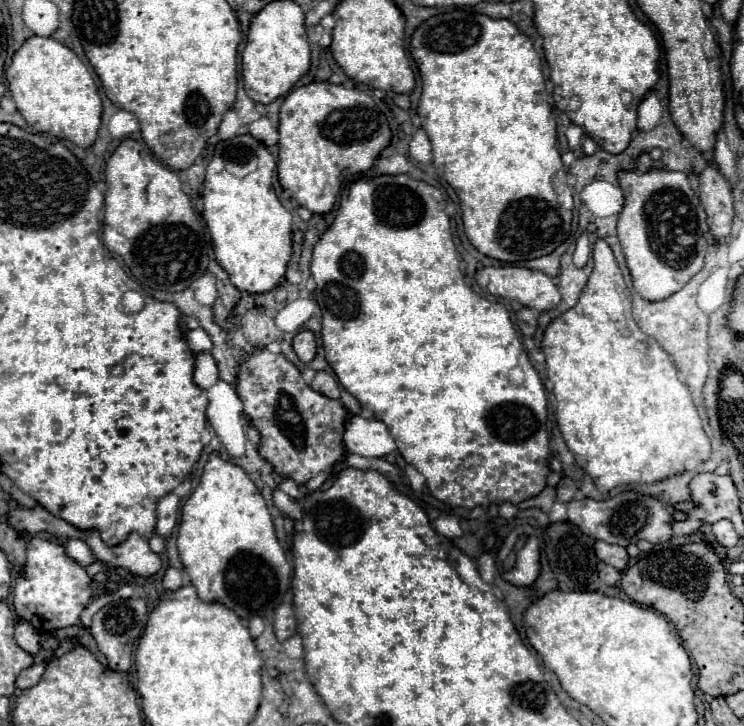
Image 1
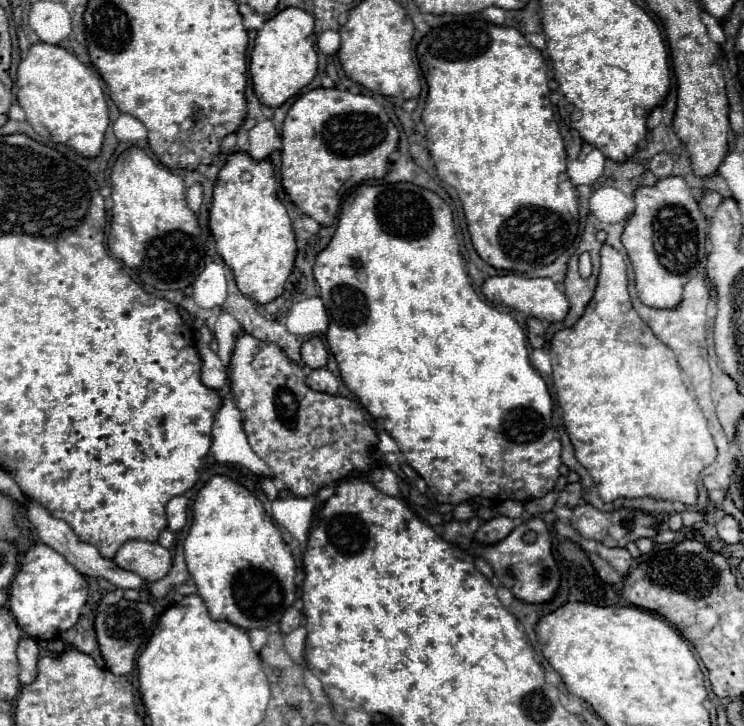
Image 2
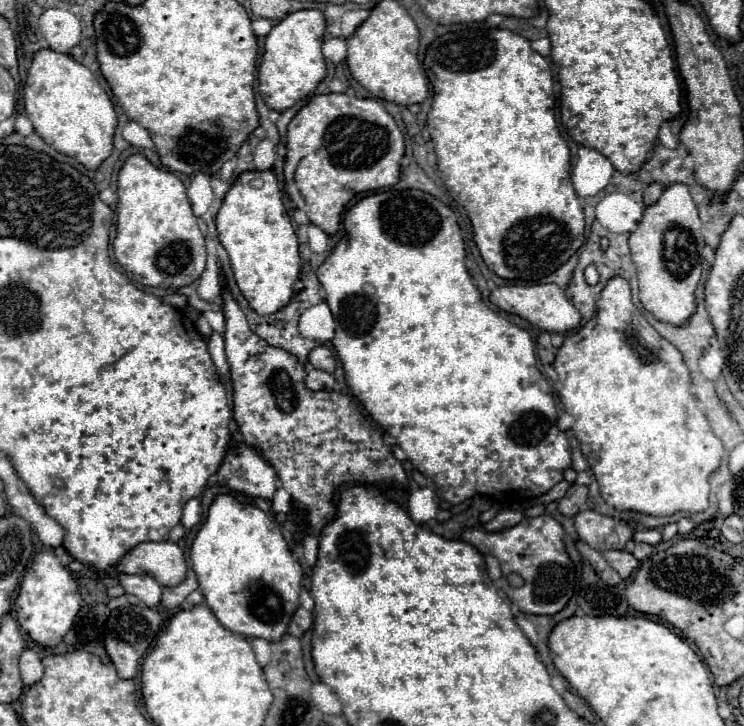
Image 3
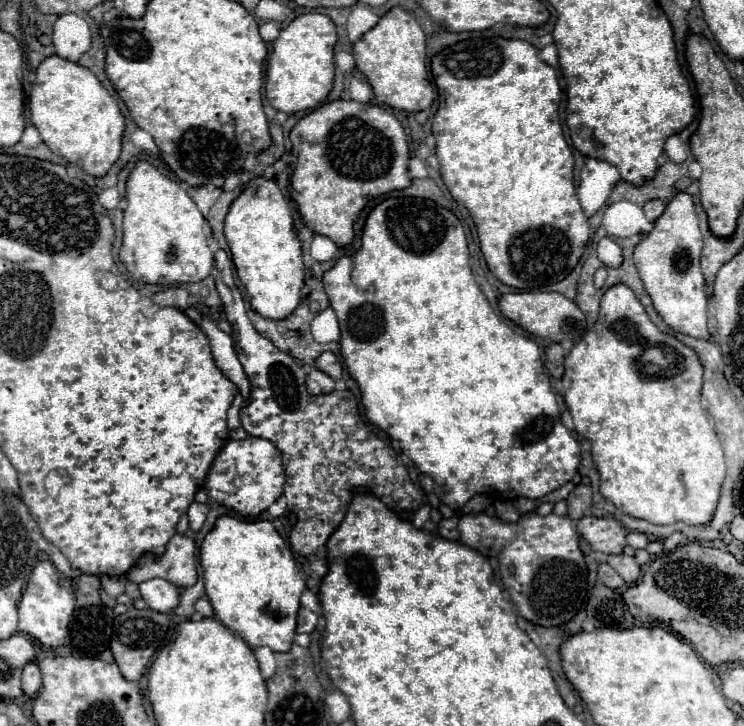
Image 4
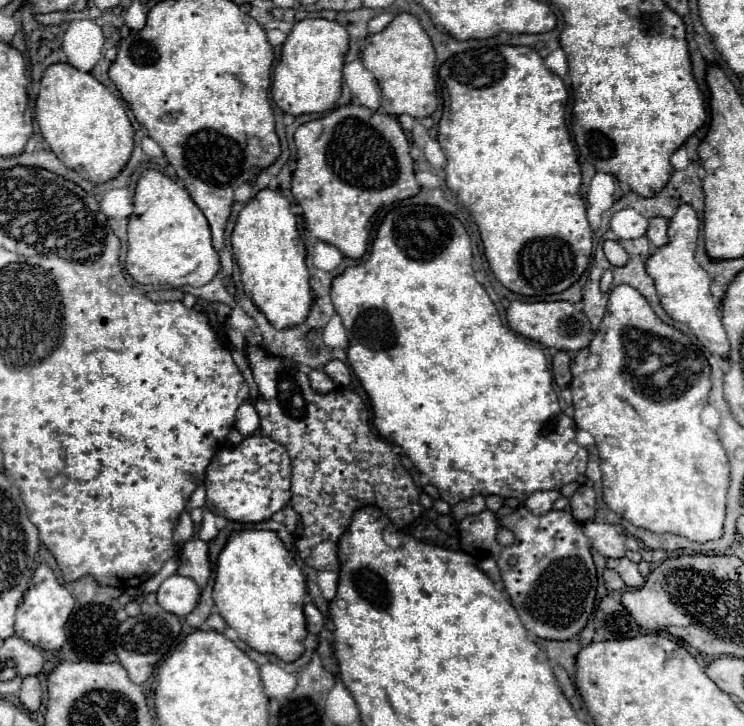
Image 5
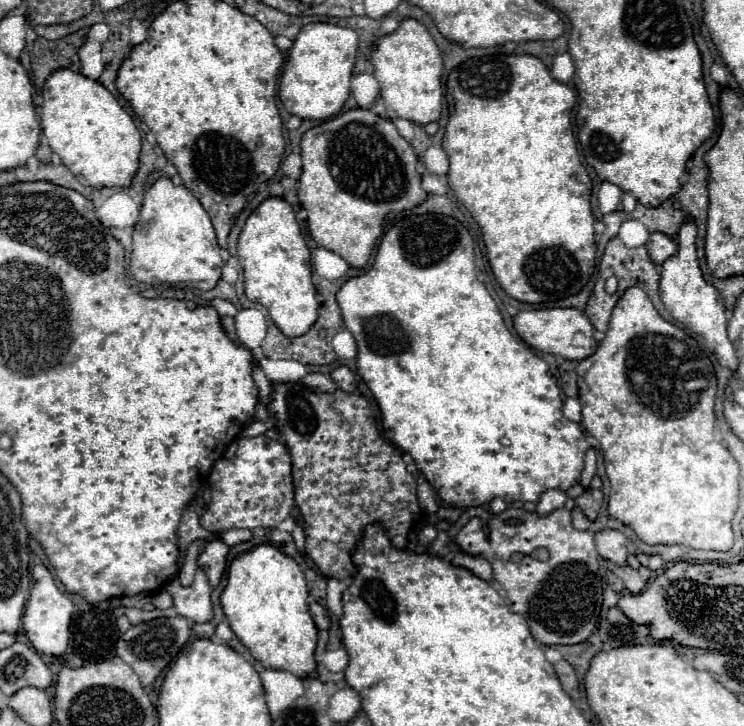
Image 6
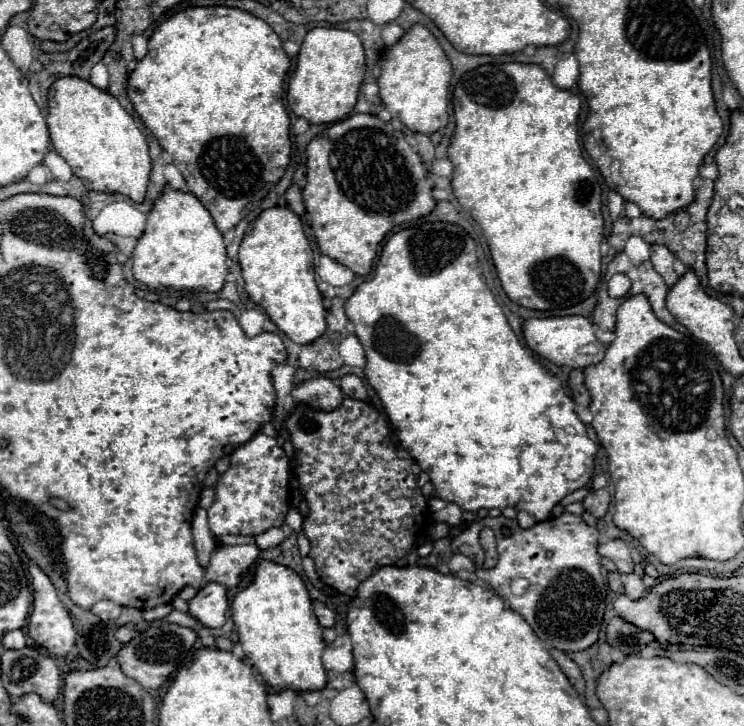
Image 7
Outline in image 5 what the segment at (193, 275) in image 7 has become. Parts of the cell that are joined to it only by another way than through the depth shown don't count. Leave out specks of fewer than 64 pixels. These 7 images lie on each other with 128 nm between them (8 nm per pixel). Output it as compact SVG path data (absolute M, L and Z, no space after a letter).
M144 170L136 182L134 212L128 218L126 270L140 284L162 284L172 288L184 284L204 286L220 270L206 216L192 202L186 188L158 170Z

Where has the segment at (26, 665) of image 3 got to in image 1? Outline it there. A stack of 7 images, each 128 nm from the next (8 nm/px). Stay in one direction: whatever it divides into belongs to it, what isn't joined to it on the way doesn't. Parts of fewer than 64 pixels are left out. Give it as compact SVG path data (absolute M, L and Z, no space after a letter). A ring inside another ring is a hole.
M16 618L16 626L14 626L14 634L16 634L16 642L20 644L20 648L24 648L26 652L36 654L38 652L38 640L40 634L30 626L28 620L24 618ZM34 663L33 666L23 670L16 680L16 688L24 690L38 684L45 671L45 664Z

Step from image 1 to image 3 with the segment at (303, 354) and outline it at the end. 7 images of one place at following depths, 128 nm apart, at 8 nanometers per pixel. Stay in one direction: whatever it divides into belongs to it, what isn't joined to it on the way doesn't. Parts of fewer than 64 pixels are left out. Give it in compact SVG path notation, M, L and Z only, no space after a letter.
M316 346L310 354L308 354L308 362L314 366L314 368L320 368L320 370L326 370L326 372L334 372L334 356L330 352L328 346Z

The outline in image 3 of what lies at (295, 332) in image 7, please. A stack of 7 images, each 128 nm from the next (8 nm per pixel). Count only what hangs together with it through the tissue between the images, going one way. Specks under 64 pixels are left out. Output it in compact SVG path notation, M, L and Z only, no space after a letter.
M248 170L230 184L216 216L216 230L230 256L236 284L248 304L258 314L272 314L286 306L294 296L292 284L300 274L300 256L298 240L272 170Z

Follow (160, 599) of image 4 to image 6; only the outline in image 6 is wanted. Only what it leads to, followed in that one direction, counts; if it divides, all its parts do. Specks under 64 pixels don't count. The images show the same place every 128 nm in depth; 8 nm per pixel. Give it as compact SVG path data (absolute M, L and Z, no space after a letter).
M198 567L194 582L190 586L182 586L180 580L174 576L164 584L164 588L172 596L174 610L180 616L190 618L194 622L208 622L212 618L212 604L210 604L212 588L202 568Z

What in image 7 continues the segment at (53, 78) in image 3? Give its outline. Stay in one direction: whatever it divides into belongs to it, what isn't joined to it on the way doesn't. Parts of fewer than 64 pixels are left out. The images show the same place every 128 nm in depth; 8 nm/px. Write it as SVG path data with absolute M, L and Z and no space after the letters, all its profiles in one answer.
M64 76L50 86L46 122L50 130L52 148L70 164L74 176L78 176L88 190L120 192L130 196L134 202L144 200L148 174L150 174L148 144L144 134L138 130L134 118L120 106L120 102L112 94L92 86L88 80L82 80L76 76Z

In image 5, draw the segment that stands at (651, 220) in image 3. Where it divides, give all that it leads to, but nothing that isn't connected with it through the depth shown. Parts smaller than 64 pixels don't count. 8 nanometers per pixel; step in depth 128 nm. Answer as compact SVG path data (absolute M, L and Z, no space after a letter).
M682 204L676 214L668 222L668 244L658 246L646 260L644 268L646 274L654 280L656 292L660 298L662 308L666 314L676 320L690 326L692 334L712 352L718 356L724 356L728 352L728 338L724 332L724 326L720 322L718 306L710 294L710 278L702 270L702 266L694 260L696 240L698 240L698 216L696 210L690 204Z

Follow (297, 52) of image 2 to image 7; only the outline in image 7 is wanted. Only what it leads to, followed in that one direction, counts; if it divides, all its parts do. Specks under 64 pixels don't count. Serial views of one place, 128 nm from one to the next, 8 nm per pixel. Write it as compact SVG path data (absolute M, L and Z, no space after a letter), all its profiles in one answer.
M312 28L296 56L296 68L288 80L288 92L286 100L292 112L300 118L306 118L310 124L332 124L342 118L346 118L356 104L358 98L358 88L364 80L366 72L366 60L364 60L364 50L360 38L350 32L350 30L340 30L340 28Z

